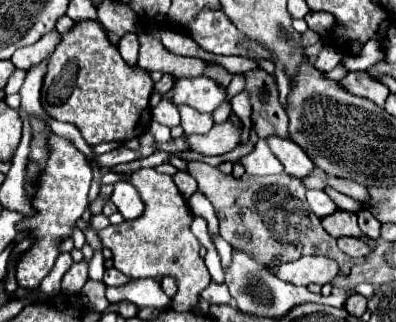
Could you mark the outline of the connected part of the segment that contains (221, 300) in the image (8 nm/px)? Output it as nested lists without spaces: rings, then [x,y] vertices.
[[[211,283],[211,285],[205,289],[205,293],[203,293],[203,299],[207,299],[209,303],[217,303],[217,305],[231,303],[229,289],[225,289],[225,285],[217,285],[217,283]]]

